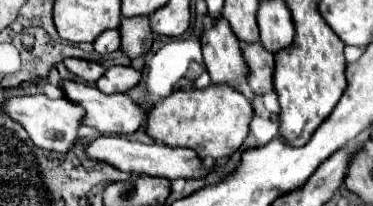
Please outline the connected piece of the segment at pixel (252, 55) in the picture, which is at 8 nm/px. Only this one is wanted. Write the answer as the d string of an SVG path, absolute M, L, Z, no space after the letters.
M242 42L242 56L248 70L248 86L254 94L264 94L268 88L272 88L272 72L274 72L274 56L268 52L260 42L244 44Z

